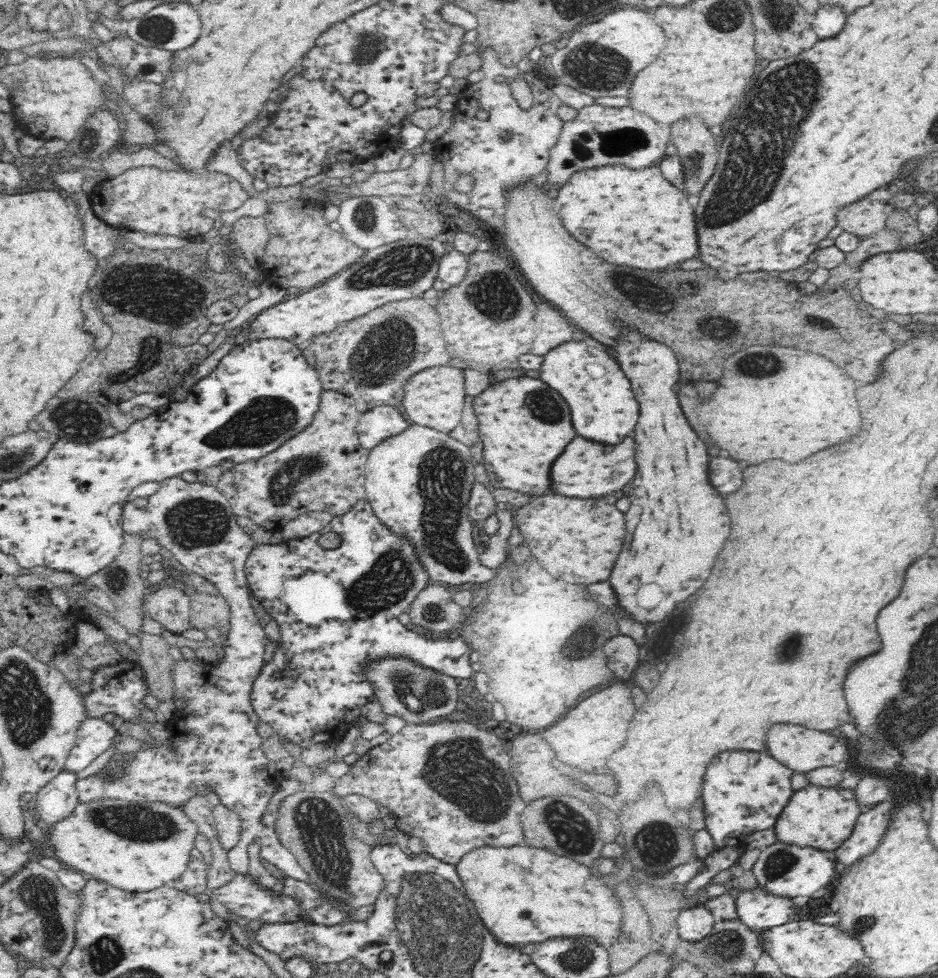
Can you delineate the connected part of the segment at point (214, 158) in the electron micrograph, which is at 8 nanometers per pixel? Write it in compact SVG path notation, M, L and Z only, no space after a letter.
M230 138L222 140L218 146L214 146L210 158L206 160L203 171L208 173L219 173L232 177L238 181L243 188L250 194L250 197L257 197L257 192L253 189L253 176L248 172L238 160L236 149L232 146Z

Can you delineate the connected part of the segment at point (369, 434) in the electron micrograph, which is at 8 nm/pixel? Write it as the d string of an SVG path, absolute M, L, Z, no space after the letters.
M382 405L363 411L357 426L359 443L371 451L385 440L402 434L410 426L408 424L394 406Z

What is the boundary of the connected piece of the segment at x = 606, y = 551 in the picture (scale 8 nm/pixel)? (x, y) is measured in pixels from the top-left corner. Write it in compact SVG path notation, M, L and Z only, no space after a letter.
M549 494L532 498L529 502L528 506L524 504L513 512L515 526L522 533L532 556L536 556L550 574L568 578L578 585L608 580L626 536L624 512L602 497L584 500Z

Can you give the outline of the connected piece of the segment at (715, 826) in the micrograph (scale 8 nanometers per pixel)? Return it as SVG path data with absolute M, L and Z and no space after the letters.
M726 752L714 758L705 774L703 784L703 807L705 810L705 829L712 834L717 848L728 844L727 838L745 839L760 830L776 826L786 805L790 802L794 790L790 783L791 768L784 766L769 753L762 752Z

